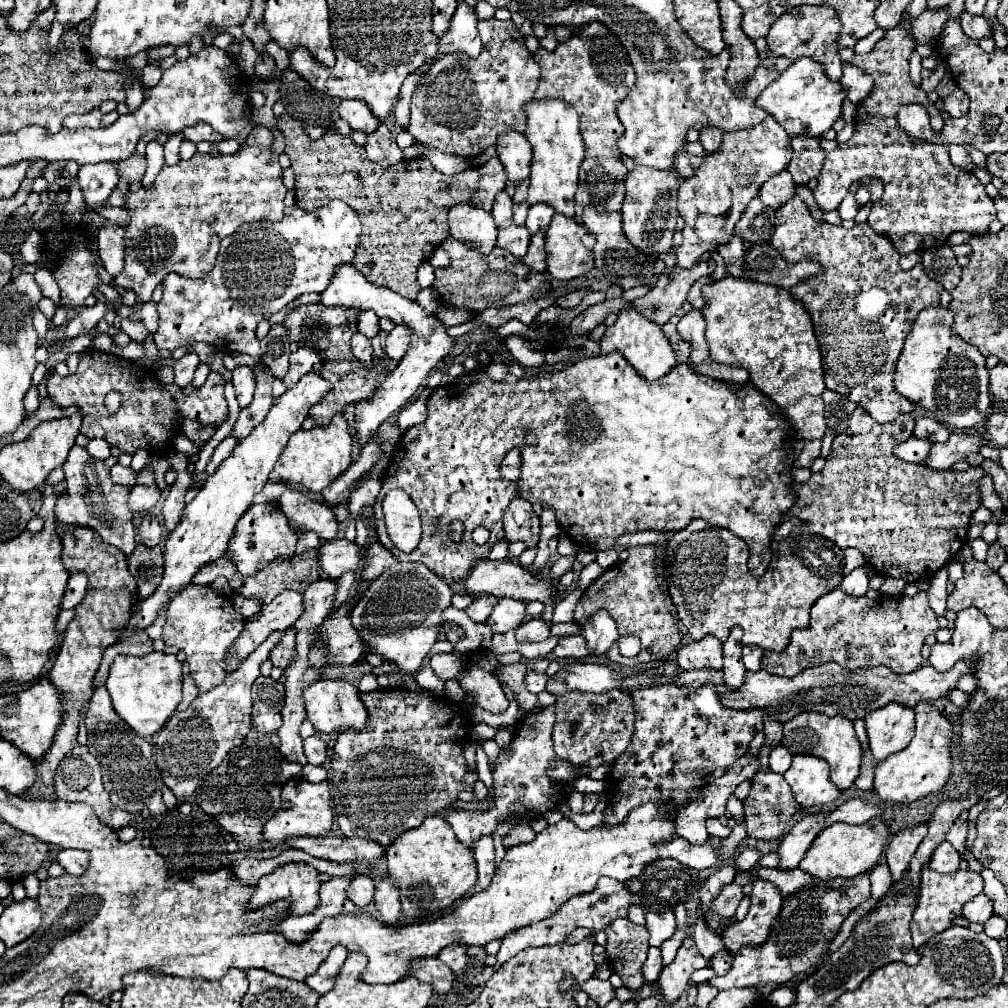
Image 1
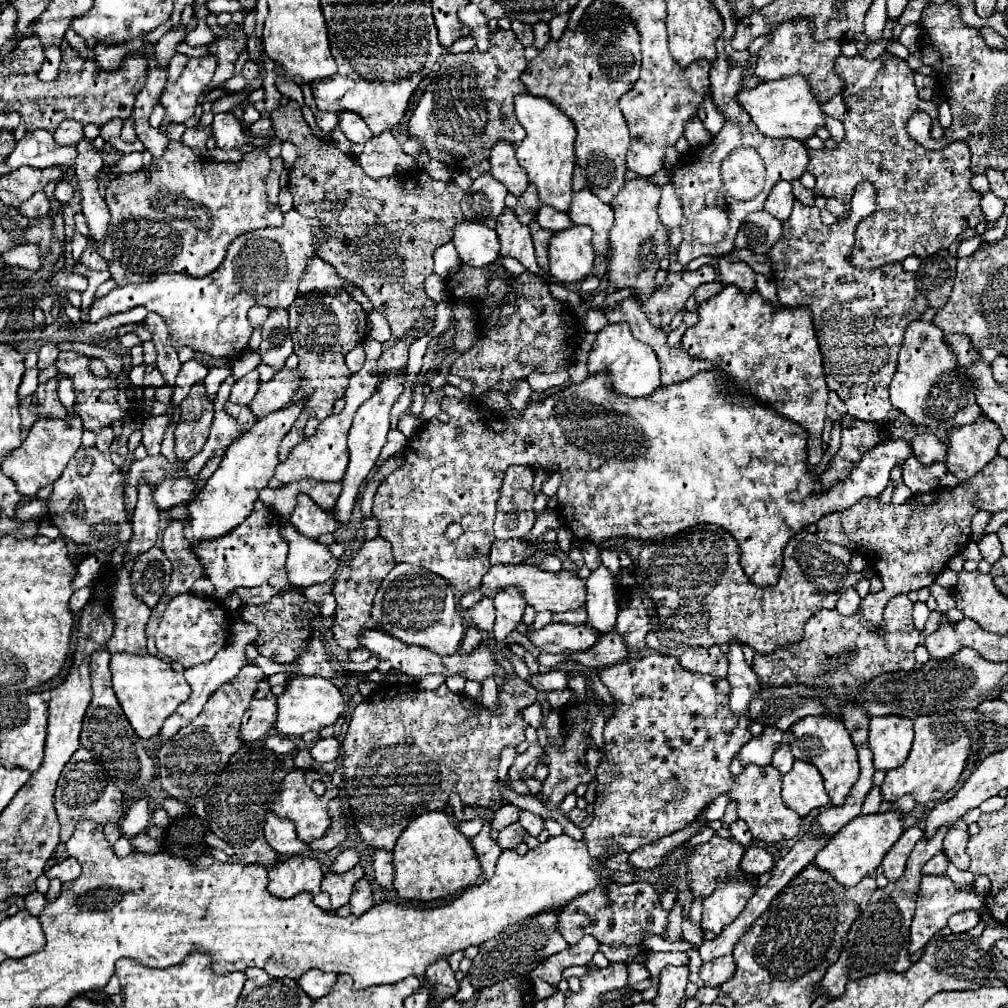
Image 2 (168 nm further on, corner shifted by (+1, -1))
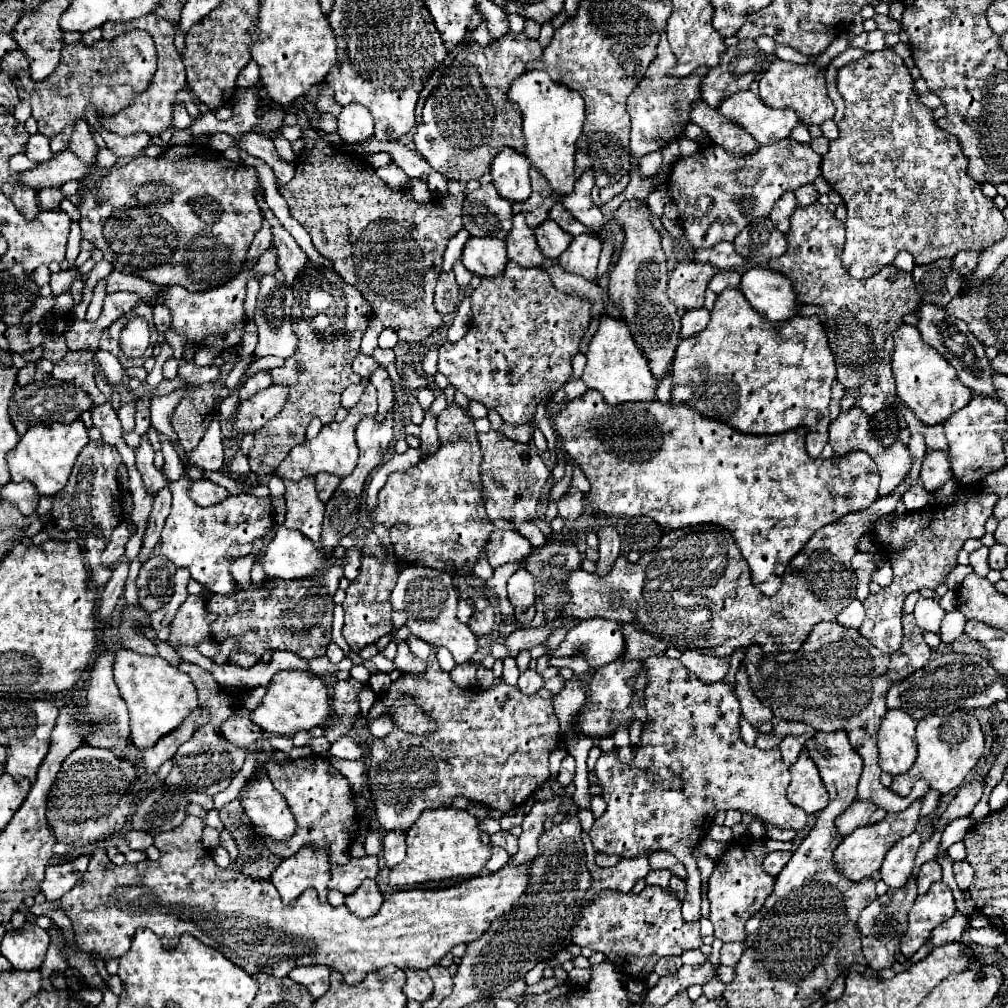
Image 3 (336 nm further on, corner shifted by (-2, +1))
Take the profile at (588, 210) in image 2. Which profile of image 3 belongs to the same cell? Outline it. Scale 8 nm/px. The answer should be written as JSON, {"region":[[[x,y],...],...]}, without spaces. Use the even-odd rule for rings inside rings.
{"region":[[[586,170],[578,180],[576,180],[576,186],[574,186],[574,192],[564,196],[562,198],[562,204],[566,206],[566,210],[578,220],[582,222],[584,226],[588,226],[594,234],[602,232],[604,230],[604,214],[600,210],[600,206],[596,206],[592,202],[592,192],[594,188],[594,176],[590,174],[590,170]]]}

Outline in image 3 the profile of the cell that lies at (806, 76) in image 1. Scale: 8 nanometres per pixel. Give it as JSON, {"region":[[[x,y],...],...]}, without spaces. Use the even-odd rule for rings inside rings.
{"region":[[[742,90],[732,94],[718,106],[726,118],[742,124],[758,144],[770,144],[782,138],[790,138],[790,132],[802,124],[800,116],[790,108],[770,108],[758,94]]]}

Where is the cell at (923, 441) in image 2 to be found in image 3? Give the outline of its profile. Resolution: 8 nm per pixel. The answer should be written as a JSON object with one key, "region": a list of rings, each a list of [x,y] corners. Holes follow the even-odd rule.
{"region":[[[928,450],[928,454],[924,456],[924,462],[922,462],[922,472],[920,472],[922,486],[928,492],[934,492],[934,490],[942,488],[942,484],[950,476],[952,476],[952,472],[950,472],[946,454],[942,450]]]}

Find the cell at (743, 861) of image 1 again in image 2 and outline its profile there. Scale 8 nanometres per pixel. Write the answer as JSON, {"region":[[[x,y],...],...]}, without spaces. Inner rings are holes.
{"region":[[[751,846],[745,850],[743,854],[743,860],[741,860],[741,868],[743,872],[755,872],[755,874],[765,874],[773,868],[773,856],[759,848],[759,846]]]}

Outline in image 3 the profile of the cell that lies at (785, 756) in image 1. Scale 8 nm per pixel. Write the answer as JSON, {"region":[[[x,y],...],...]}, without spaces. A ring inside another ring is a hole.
{"region":[[[786,736],[780,744],[780,752],[782,752],[782,760],[786,766],[792,766],[798,760],[798,754],[802,750],[802,744],[794,738],[794,736]]]}

